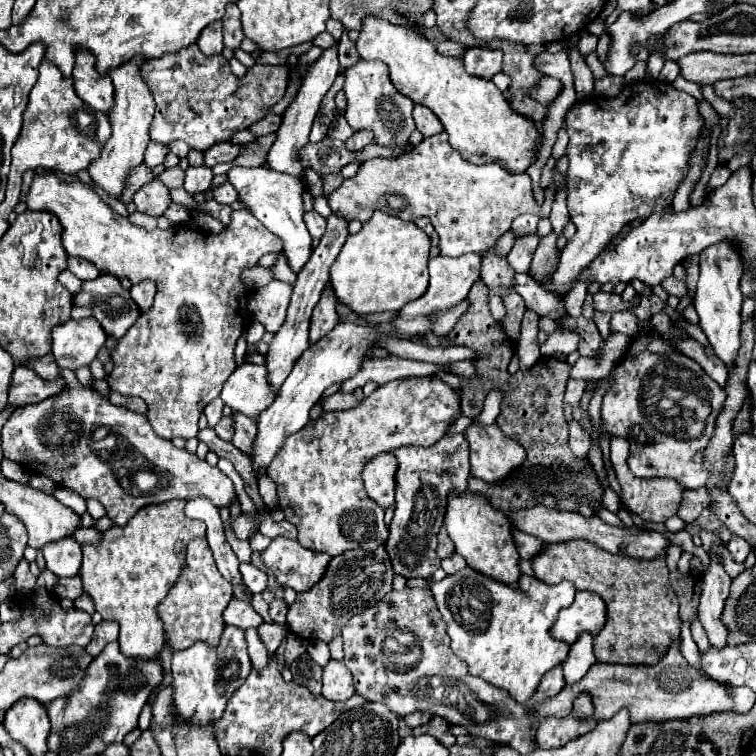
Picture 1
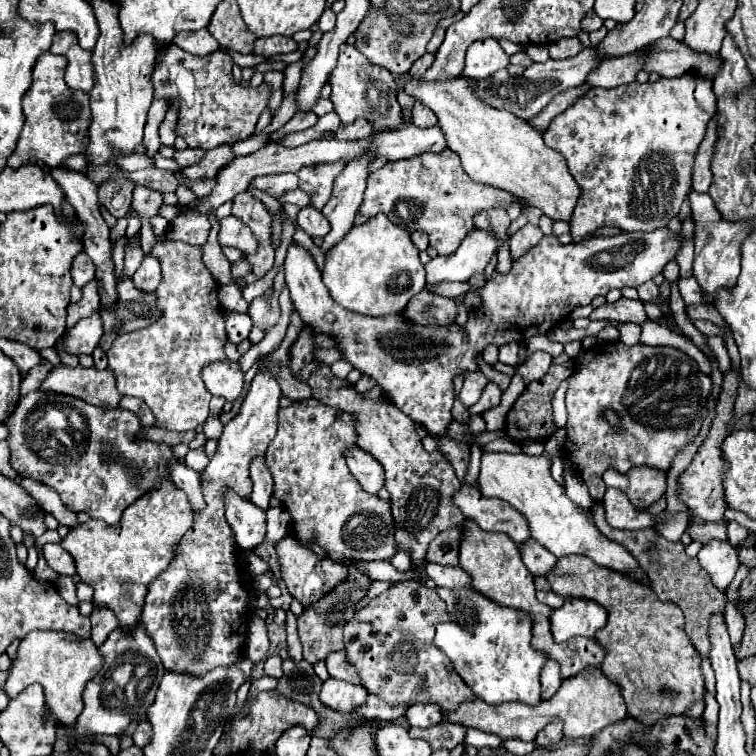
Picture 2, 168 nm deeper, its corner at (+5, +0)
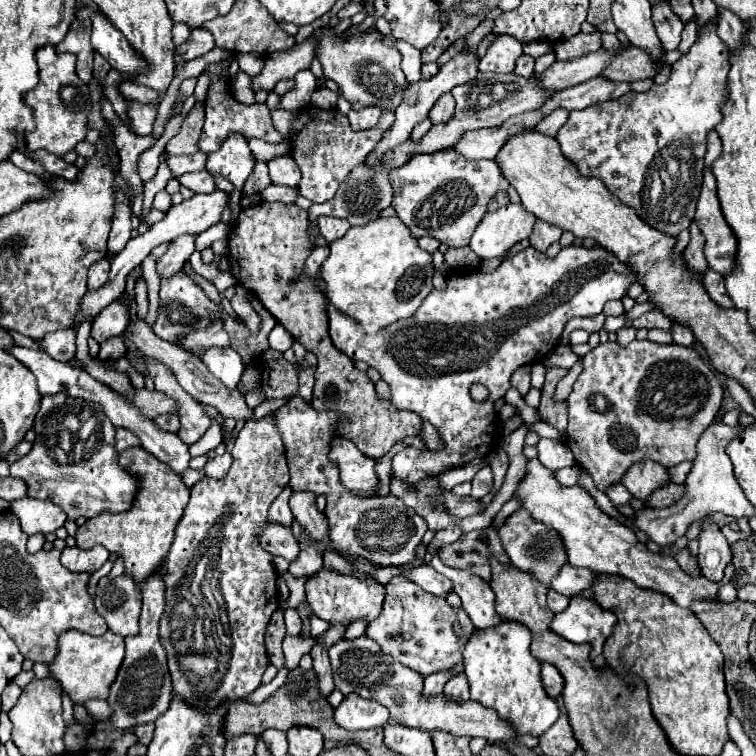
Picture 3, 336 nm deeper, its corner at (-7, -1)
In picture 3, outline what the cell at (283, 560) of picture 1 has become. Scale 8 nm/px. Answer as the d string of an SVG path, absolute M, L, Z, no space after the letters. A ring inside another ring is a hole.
M322 567L320 571L316 571L306 579L306 599L312 611L328 623L348 625L360 617L366 617L368 621L372 621L380 613L380 607L384 601L384 585L376 583L374 579L358 579L358 577Z

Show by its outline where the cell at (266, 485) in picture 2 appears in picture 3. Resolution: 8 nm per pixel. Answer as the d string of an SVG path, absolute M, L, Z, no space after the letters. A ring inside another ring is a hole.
M286 485L286 487L280 491L280 495L272 501L270 511L268 511L268 519L270 519L272 523L290 525L290 523L294 521L292 511L290 511L290 507L288 507L288 499L290 499L290 495L292 495L292 489Z

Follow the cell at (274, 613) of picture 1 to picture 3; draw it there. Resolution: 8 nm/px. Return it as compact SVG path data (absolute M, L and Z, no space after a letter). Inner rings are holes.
M288 609L288 611L284 613L284 621L286 621L286 633L288 633L288 635L300 635L302 621L300 621L296 609Z

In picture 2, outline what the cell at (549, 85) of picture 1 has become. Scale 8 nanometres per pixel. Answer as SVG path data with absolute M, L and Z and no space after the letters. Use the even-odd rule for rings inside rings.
M584 48L580 54L566 58L566 60L546 60L542 64L532 64L524 70L522 76L512 76L508 70L496 70L496 74L488 78L474 80L476 82L476 98L480 98L484 104L498 108L498 110L508 110L516 114L518 118L530 120L534 118L556 94L564 92L566 88L574 88L584 84L588 72L592 72L598 66L598 58L594 56L594 48Z

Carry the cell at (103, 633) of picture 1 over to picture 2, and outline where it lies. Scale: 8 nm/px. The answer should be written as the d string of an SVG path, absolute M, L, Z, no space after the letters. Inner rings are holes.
M94 602L94 610L90 614L90 620L92 620L92 636L90 638L94 640L96 646L100 646L108 638L108 634L118 628L116 616L106 606L100 606L96 602Z

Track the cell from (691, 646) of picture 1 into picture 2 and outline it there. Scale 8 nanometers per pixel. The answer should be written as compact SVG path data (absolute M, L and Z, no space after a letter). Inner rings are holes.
M708 692L706 694L706 710L704 710L704 722L706 722L706 734L716 740L716 722L718 722L718 702L716 698Z

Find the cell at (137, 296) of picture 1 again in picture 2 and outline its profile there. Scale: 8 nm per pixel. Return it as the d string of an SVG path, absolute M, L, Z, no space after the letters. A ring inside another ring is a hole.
M150 254L144 256L140 268L136 270L132 282L136 288L144 290L144 292L154 292L156 286L160 284L160 278L162 278L162 270L160 270L160 260L158 258L152 258Z

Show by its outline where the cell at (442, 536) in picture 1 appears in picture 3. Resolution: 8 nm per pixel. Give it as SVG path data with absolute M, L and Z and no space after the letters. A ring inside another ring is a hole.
M488 527L482 531L470 531L460 535L458 541L442 547L438 551L438 557L442 559L444 565L456 567L456 569L466 569L484 581L490 579L490 565L488 557L494 555L502 563L510 563L508 555L502 549L498 531Z

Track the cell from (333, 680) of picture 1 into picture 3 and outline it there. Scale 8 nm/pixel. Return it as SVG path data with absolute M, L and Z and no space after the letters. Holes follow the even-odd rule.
M356 693L346 695L334 713L336 723L348 731L382 727L388 721L388 717L390 713L384 705L376 703L374 699L364 699Z

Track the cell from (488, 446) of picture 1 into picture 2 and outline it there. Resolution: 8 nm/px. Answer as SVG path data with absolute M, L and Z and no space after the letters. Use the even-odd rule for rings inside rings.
M556 430L552 438L546 442L546 452L542 456L528 456L524 452L520 454L482 454L482 468L478 478L478 490L488 498L500 498L506 504L510 504L514 510L518 510L528 526L530 526L530 538L536 538L546 550L550 550L556 558L582 554L594 560L598 566L616 570L626 574L628 578L650 586L648 574L640 568L636 558L618 542L608 540L600 530L596 528L590 510L582 510L576 506L564 492L562 484L558 484L550 474L550 458L560 452L562 444L566 440L566 432Z

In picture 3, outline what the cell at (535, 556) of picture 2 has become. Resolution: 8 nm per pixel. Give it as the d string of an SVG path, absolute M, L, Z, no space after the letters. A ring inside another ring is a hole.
M564 565L560 569L560 573L552 579L550 583L550 589L566 595L566 597L572 597L584 589L588 589L592 585L592 579L594 579L594 573L590 569L582 569L582 567L572 567L572 565Z

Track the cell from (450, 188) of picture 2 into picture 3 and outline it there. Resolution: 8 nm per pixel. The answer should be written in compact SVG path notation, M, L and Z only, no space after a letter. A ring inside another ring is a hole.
M448 149L414 155L408 163L390 171L390 183L394 189L392 207L412 229L412 235L428 235L448 247L466 247L486 213L488 201L498 191L508 191L510 187L494 161L468 161Z

